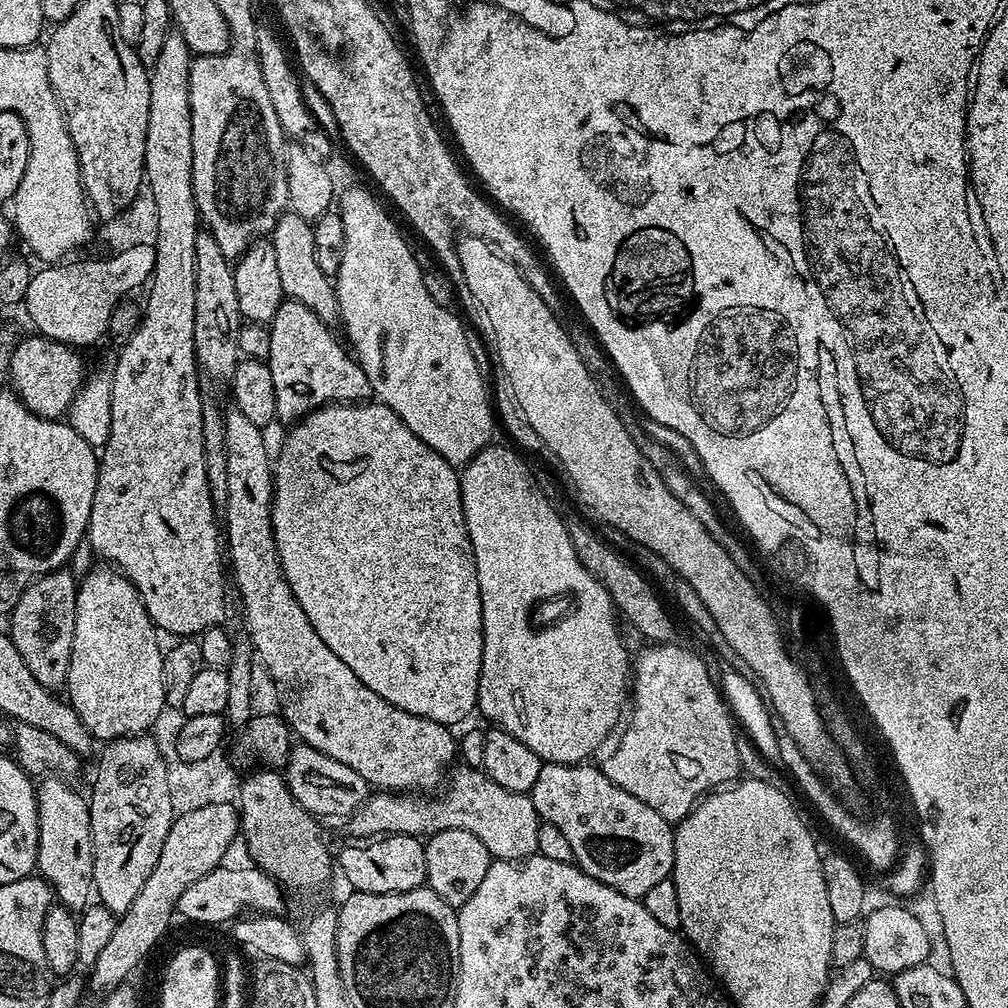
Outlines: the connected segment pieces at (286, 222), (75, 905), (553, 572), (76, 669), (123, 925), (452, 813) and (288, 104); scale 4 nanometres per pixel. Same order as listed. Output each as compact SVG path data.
M285 211L272 228L270 242L274 246L274 258L278 258L278 278L282 278L285 297L310 306L310 310L314 310L318 318L322 318L330 326L335 325L340 315L336 289L333 281L322 274L322 269L318 266L318 258L314 252L314 230L310 221L297 212Z
M49 775L41 779L36 788L36 866L39 875L51 884L55 899L63 907L83 910L94 896L94 842L90 842L90 810L85 793L75 792L68 784L71 783L59 775Z
M497 442L489 443L488 447L479 454L469 459L463 465L460 477L460 493L462 494L462 506L466 518L466 530L470 534L470 542L476 559L478 570L478 586L482 594L482 634L484 645L482 646L482 670L478 678L478 698L476 706L479 715L484 715L489 725L506 730L508 734L514 734L522 746L530 746L534 754L538 754L541 762L546 764L583 764L591 761L592 755L604 744L604 739L612 732L612 727L620 720L624 712L624 703L630 700L630 656L628 660L628 648L620 637L620 628L616 625L618 613L616 604L605 590L604 584L598 582L595 576L590 574L586 566L578 558L574 550L572 535L568 533L566 520L556 513L556 508L544 497L542 489L536 485L528 464L523 460L521 453L515 447L503 448Z
M100 566L104 568L92 568L85 574L84 580L79 581L77 590L77 614L74 621L74 636L73 636L73 648L70 654L69 672L66 683L66 699L69 704L86 726L90 730L93 741L107 742L109 740L117 740L123 736L136 736L144 734L151 729L152 724L155 722L155 718L158 716L158 712L162 711L164 702L164 652L162 647L160 648L161 637L158 635L158 629L155 624L152 623L150 614L146 610L146 606L142 602L142 598L138 594L136 587L130 583L127 578L124 577L123 572L115 566Z
M232 804L200 806L189 812L181 812L173 819L170 834L166 834L166 842L162 842L162 854L158 854L158 862L154 870L150 870L150 878L146 878L146 886L138 890L138 898L134 898L130 910L119 913L110 943L90 966L94 991L107 994L127 981L124 979L167 934L182 890L186 890L190 882L198 882L202 874L210 874L210 870L225 863L224 855L228 847L238 840L239 832L240 814Z
M467 766L453 767L447 773L440 794L440 800L431 800L428 794L377 791L369 795L357 812L352 813L347 821L348 828L356 838L401 834L427 838L436 832L457 828L470 830L470 834L474 834L474 838L478 838L497 860L519 862L537 855L538 830L542 821L538 810L534 810L531 795L506 790L506 786L498 786L498 782L491 780L481 769Z
M260 30L256 34L256 53L262 66L262 79L266 82L266 90L270 94L270 103L274 106L274 114L278 114L278 122L282 122L285 137L299 144L304 151L324 158L331 150L332 144L328 141L327 134L320 129L315 114L308 109L308 104L304 101L304 92L300 89L302 80L293 61L291 60L292 64L288 61L287 50L280 45L280 40L274 33Z

